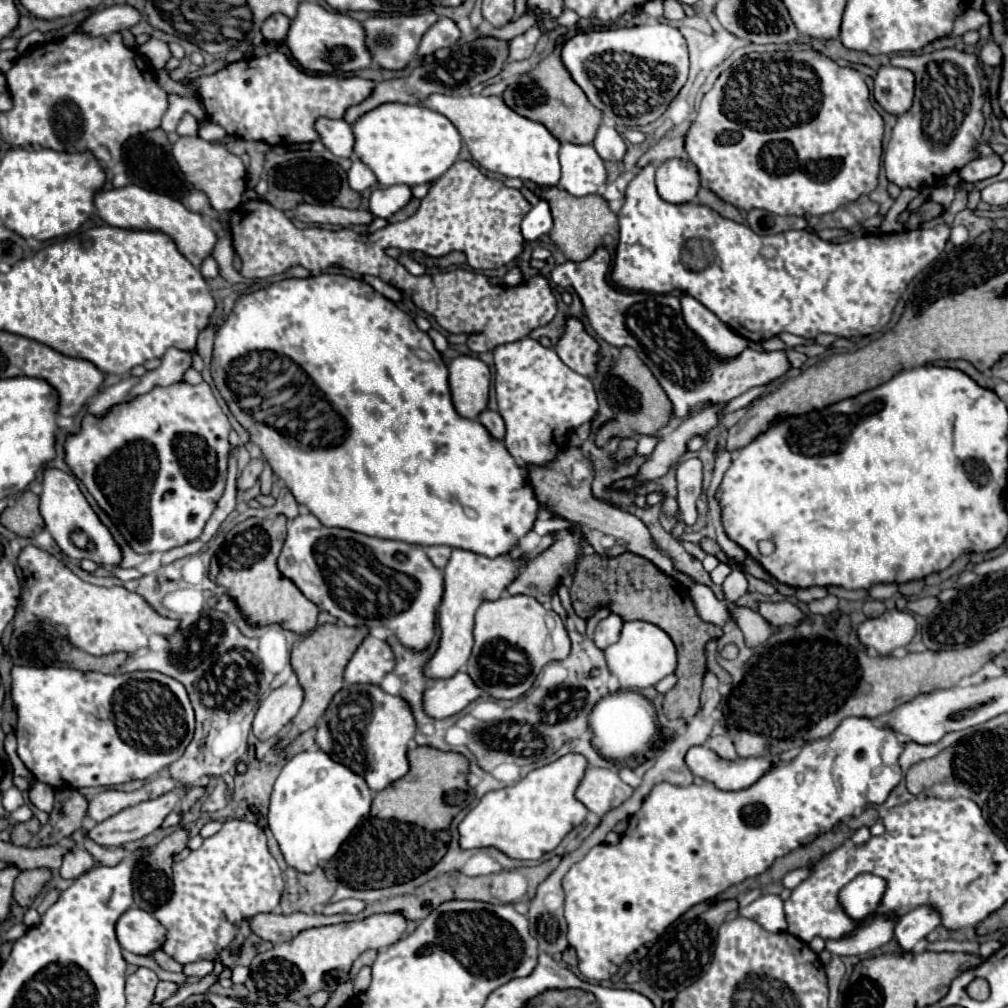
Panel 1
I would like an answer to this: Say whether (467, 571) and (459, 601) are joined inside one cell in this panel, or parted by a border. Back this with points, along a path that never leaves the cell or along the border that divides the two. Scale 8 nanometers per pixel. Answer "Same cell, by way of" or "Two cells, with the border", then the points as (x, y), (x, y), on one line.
Same cell, by way of (471, 587)

